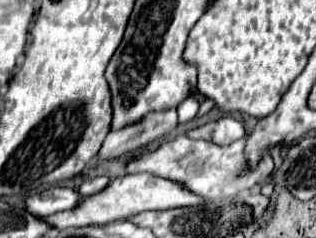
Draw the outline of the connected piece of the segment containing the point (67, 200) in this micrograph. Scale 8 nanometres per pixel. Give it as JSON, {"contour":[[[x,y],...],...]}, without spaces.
{"contour":[[[55,186],[41,194],[29,196],[25,200],[25,208],[33,216],[49,216],[49,214],[55,214],[61,210],[75,208],[79,204],[79,200],[81,200],[81,196],[75,190],[71,190],[67,186]]]}

